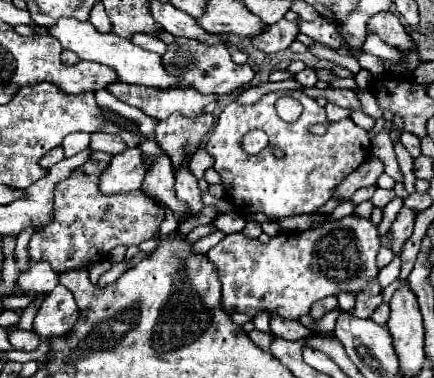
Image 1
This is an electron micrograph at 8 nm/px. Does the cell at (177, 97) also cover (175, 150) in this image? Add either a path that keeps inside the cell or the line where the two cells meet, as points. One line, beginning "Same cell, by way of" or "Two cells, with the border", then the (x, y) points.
Two cells, with the border (158, 121), (166, 120), (173, 113), (182, 113), (187, 117), (197, 117), (203, 111)

